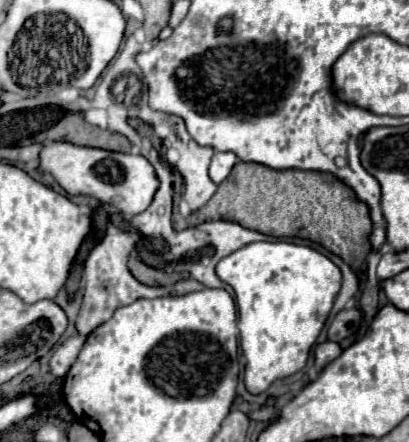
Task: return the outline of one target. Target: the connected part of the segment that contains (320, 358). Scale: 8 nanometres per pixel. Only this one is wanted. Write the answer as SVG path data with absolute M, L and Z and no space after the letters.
M325 341L321 345L315 347L315 367L317 371L321 371L327 363L331 363L333 359L337 359L341 355L341 347L337 343L331 343L331 341Z

